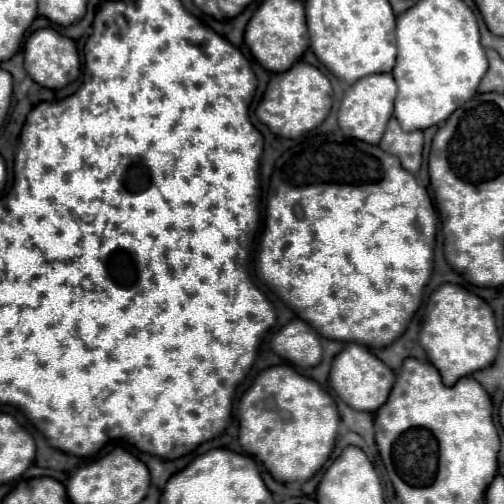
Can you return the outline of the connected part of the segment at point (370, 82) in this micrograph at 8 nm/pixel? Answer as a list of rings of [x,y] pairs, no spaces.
[[[372,74],[372,76],[360,78],[356,84],[352,84],[346,90],[344,100],[340,104],[340,112],[338,112],[340,130],[348,138],[358,138],[362,142],[378,144],[386,130],[386,124],[392,116],[394,98],[396,98],[396,82],[394,82],[392,74]]]

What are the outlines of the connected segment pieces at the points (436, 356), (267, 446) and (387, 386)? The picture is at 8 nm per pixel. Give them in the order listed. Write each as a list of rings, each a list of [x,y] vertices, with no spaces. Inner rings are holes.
[[[442,284],[434,290],[426,304],[426,318],[420,330],[420,346],[426,350],[428,360],[438,368],[446,386],[454,386],[460,378],[490,366],[496,358],[500,344],[492,308],[456,284]]]
[[[272,366],[258,374],[238,402],[240,446],[256,456],[278,482],[310,480],[334,450],[340,414],[334,398],[292,366]]]
[[[348,344],[332,362],[330,378],[328,378],[332,390],[340,400],[344,400],[354,410],[366,410],[376,412],[390,396],[392,384],[394,384],[394,372],[378,360],[368,348],[358,344]]]

